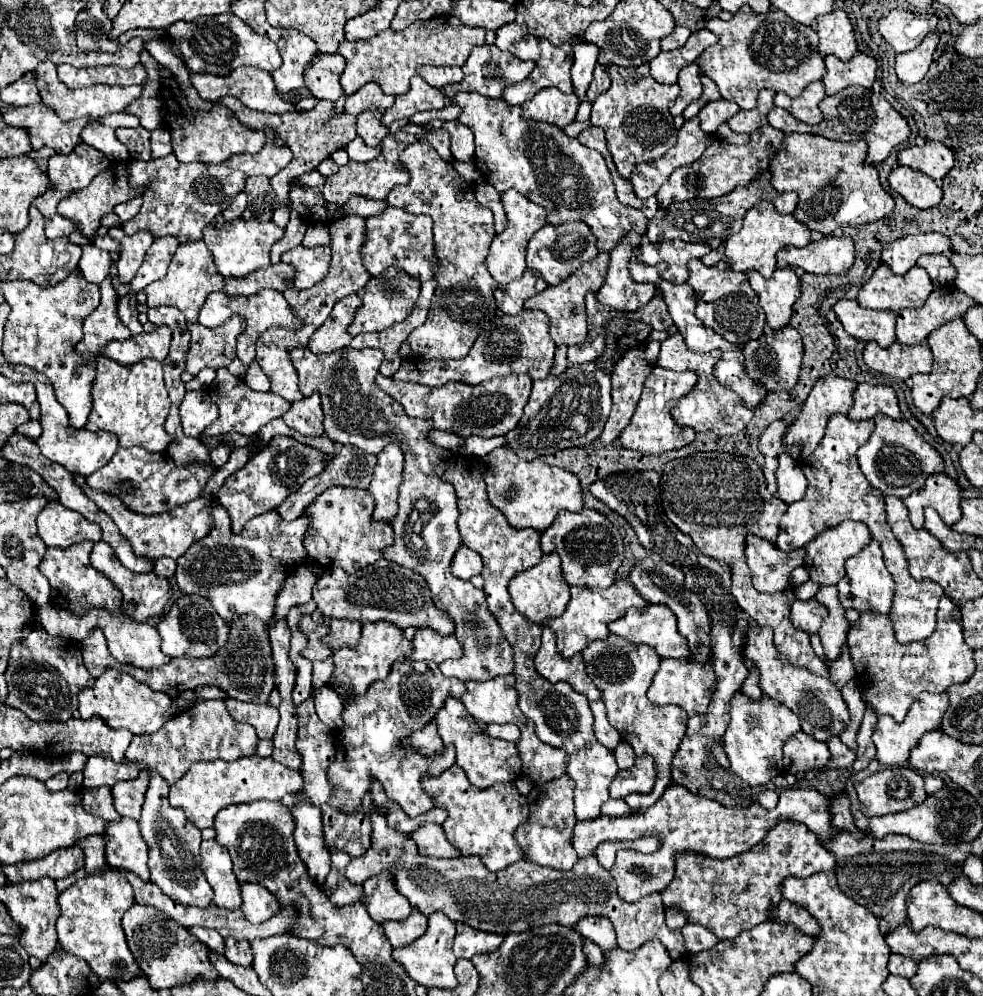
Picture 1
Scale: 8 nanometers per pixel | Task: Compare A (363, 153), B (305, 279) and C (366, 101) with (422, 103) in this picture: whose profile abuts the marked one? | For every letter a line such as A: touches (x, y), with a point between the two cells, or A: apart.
A: apart
B: apart
C: touches (391, 105)

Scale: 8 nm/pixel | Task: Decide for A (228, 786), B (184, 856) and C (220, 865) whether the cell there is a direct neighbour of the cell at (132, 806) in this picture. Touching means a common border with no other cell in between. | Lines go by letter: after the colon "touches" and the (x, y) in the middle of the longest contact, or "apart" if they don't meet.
A: apart
B: touches (144, 795)
C: apart

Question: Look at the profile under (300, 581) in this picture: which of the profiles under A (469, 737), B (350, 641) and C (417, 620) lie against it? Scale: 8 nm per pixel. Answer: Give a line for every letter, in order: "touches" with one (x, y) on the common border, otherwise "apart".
A: apart
B: apart
C: touches (313, 589)

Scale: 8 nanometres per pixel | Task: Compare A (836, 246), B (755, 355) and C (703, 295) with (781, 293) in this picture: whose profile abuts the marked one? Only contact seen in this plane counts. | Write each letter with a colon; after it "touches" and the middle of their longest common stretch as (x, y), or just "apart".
A: touches (787, 266)
B: touches (779, 329)
C: touches (758, 298)

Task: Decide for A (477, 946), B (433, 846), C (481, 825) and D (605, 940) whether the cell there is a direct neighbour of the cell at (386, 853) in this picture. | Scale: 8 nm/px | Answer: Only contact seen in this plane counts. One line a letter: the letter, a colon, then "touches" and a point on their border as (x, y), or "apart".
A: touches (478, 928)
B: touches (429, 856)
C: touches (487, 866)
D: touches (604, 917)

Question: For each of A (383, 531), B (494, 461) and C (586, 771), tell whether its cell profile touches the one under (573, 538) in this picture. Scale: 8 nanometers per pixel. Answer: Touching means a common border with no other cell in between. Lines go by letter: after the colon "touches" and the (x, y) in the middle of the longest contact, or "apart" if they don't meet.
A: apart
B: touches (562, 510)
C: touches (540, 543)

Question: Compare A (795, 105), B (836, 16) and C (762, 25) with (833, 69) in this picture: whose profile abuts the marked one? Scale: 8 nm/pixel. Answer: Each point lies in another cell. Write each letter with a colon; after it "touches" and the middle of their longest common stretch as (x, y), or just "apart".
A: touches (824, 87)
B: touches (840, 58)
C: touches (825, 68)

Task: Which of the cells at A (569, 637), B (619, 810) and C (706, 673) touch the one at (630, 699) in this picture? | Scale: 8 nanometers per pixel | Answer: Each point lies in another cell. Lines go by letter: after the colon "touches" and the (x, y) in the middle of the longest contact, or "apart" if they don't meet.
A: touches (595, 640)
B: touches (629, 805)
C: touches (664, 704)

